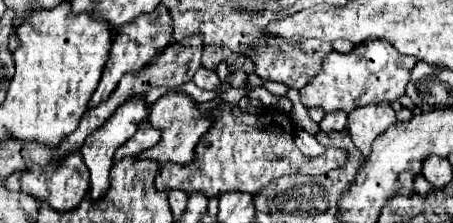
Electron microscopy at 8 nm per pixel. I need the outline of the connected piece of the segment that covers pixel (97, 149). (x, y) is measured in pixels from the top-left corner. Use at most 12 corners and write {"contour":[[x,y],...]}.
{"contour":[[131,96],[85,138],[93,198],[109,190],[113,154],[139,130],[149,104]]}

